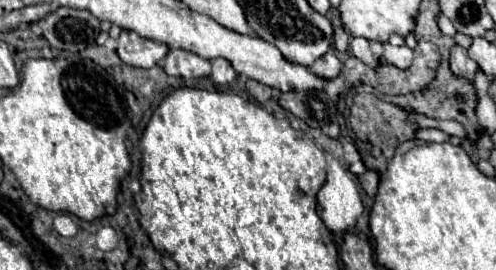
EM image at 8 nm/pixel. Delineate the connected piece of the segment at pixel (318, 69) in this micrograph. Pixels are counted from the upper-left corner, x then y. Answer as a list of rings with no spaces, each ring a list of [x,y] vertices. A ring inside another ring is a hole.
[[[327,51],[323,57],[319,57],[311,67],[309,71],[317,77],[323,77],[323,79],[337,79],[339,73],[341,73],[341,59],[335,55],[335,51]]]

